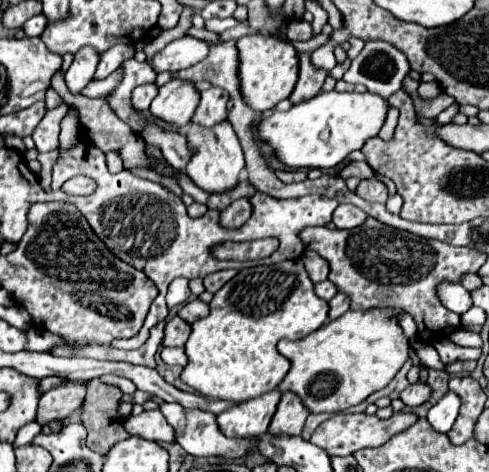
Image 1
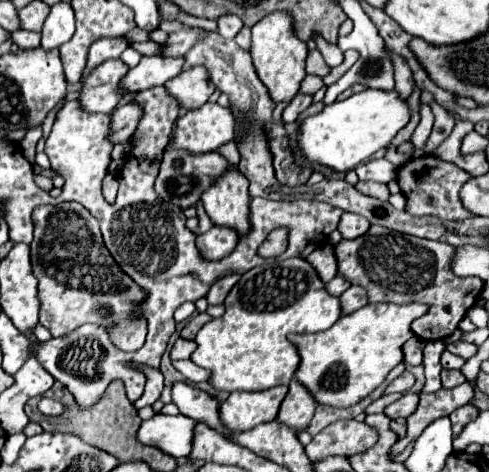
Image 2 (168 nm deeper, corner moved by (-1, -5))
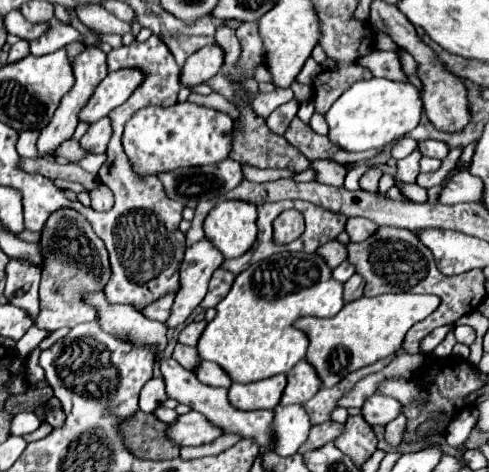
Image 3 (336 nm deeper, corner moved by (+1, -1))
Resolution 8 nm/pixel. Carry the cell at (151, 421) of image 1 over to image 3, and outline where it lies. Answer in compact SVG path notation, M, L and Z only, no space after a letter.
M194 410L180 416L178 422L168 428L168 436L180 446L202 446L216 440L220 434L224 434L222 428L208 422L206 416Z

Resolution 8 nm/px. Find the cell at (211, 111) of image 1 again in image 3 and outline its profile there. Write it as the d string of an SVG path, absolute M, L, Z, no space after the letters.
M174 104L168 108L146 106L140 108L126 124L122 134L122 146L138 176L158 176L186 166L218 164L228 158L232 150L234 122L228 114L198 106L198 104Z

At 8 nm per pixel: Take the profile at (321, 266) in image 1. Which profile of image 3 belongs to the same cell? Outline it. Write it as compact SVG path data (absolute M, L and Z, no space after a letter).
M332 240L332 242L324 244L324 248L320 248L318 254L324 256L324 260L330 264L330 268L336 268L336 266L338 266L340 262L344 262L346 256L348 256L346 246L344 246L342 242L338 242L338 240Z

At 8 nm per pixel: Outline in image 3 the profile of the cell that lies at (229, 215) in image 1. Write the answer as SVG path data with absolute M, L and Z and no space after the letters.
M200 240L190 246L184 254L180 266L180 290L170 310L170 318L166 320L168 328L176 328L182 324L192 310L202 302L208 290L208 282L212 272L224 262L220 252L208 244L208 240Z

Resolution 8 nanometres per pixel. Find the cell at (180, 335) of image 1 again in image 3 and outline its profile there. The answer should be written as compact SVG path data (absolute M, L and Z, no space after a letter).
M176 344L172 358L174 358L178 364L182 364L186 370L194 370L194 368L198 368L198 364L202 362L200 356L198 356L198 350L196 350L194 346L184 346L184 344Z

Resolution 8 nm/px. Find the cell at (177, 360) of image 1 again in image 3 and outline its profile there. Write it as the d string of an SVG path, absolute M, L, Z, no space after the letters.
M202 362L200 368L196 368L196 376L200 382L208 386L222 386L222 388L232 386L232 378L224 370L220 370L218 364L212 364L212 362Z

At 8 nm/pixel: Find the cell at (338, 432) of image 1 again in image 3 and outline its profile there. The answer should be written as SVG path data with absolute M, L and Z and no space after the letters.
M332 420L322 422L322 424L316 424L316 426L312 426L308 440L300 446L298 452L304 454L304 452L310 452L310 450L322 448L328 442L334 442L336 436L340 436L342 430L344 430L344 424L338 424L338 422L332 422Z

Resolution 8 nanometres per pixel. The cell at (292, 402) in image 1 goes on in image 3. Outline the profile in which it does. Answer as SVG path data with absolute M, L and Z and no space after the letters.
M300 360L290 372L288 372L288 386L282 394L280 404L288 406L288 404L304 404L308 402L322 386L322 380L318 378L316 370L306 362Z

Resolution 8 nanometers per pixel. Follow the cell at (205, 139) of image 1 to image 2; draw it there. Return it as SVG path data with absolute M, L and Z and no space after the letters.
M228 164L222 176L210 182L210 186L202 194L202 202L206 214L214 224L232 226L240 236L248 232L248 180L232 164Z

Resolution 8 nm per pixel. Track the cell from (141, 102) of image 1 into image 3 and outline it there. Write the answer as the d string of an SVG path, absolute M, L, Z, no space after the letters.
M104 118L104 120L98 120L96 124L90 124L86 134L78 142L88 154L102 154L102 152L106 152L110 134L112 134L110 120Z

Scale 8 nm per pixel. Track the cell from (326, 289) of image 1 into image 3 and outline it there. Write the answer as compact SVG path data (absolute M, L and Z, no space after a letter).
M344 260L338 268L334 268L334 270L332 270L332 276L334 276L336 280L340 280L340 282L346 282L354 272L356 272L354 264L350 264L348 260Z

